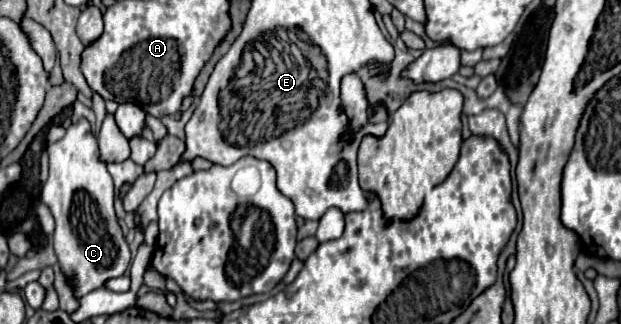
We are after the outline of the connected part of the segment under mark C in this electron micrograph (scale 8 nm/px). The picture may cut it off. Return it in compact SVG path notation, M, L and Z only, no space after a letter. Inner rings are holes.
M80 119L78 123L70 125L66 135L48 147L50 155L50 177L42 187L42 201L50 207L54 219L56 219L56 229L54 229L54 249L60 261L62 271L70 277L76 277L76 289L74 295L82 297L90 293L92 289L98 289L104 285L106 279L110 277L120 277L128 265L130 265L130 249L128 243L124 241L122 229L116 221L114 215L114 181L112 175L108 173L106 165L98 159L98 141L90 131L88 119Z

